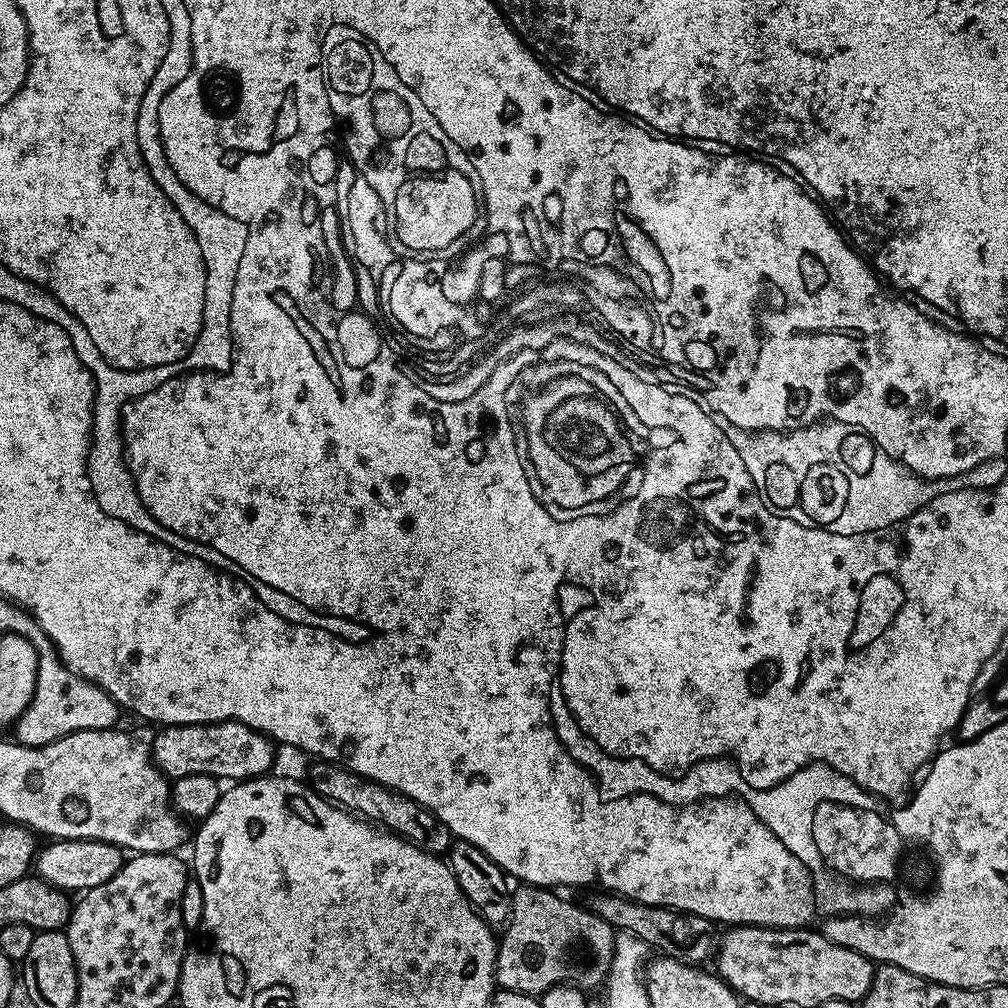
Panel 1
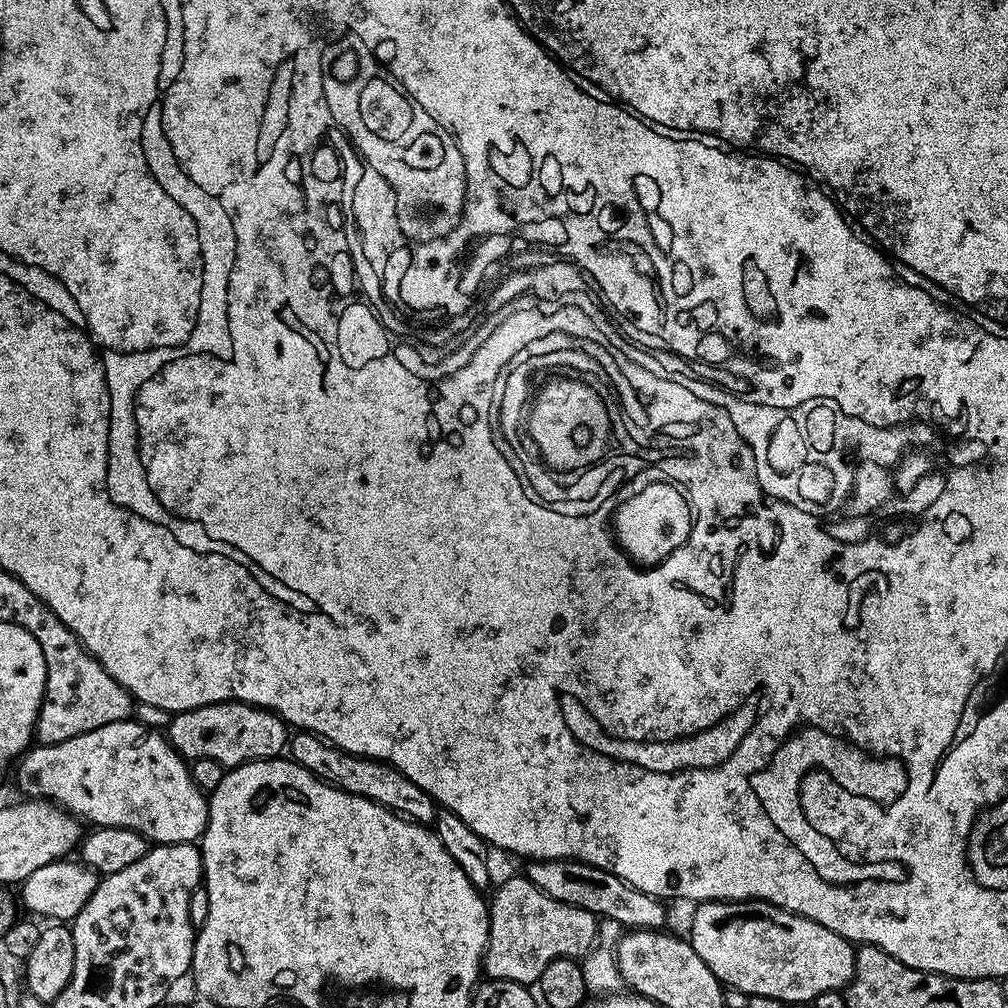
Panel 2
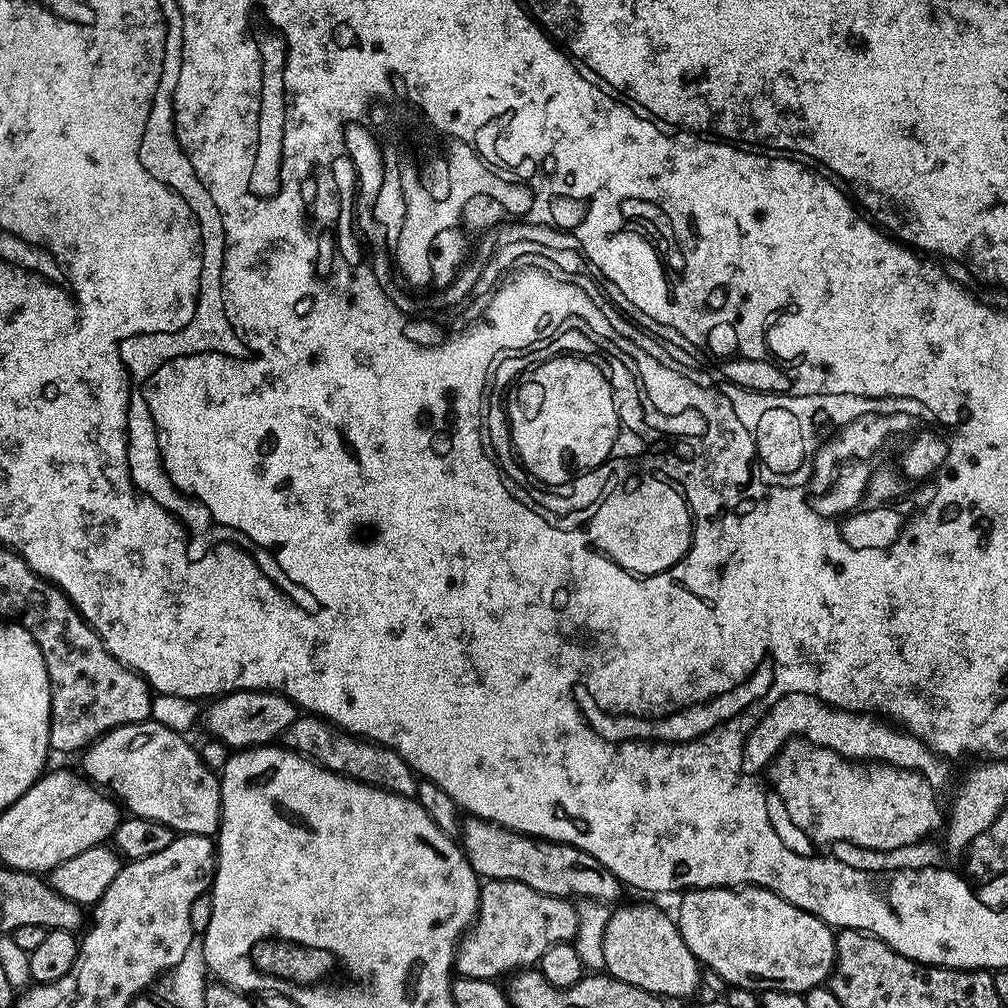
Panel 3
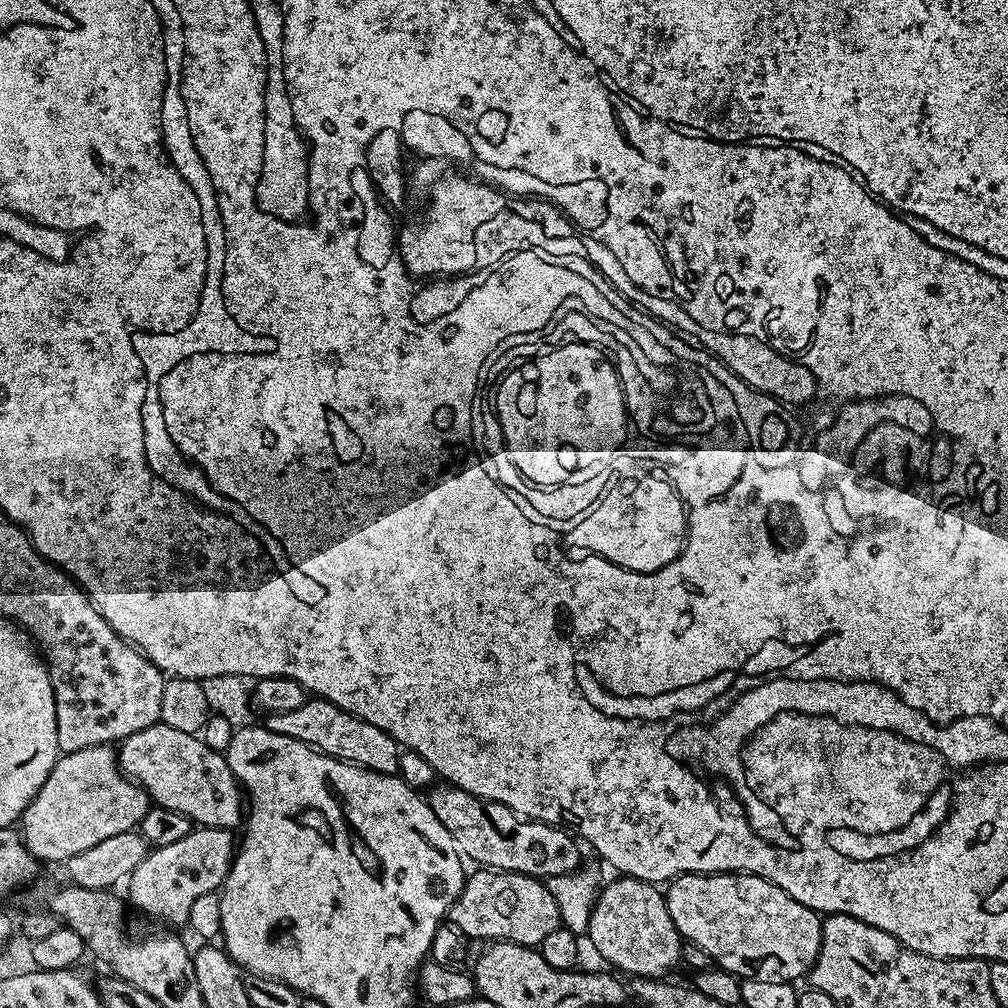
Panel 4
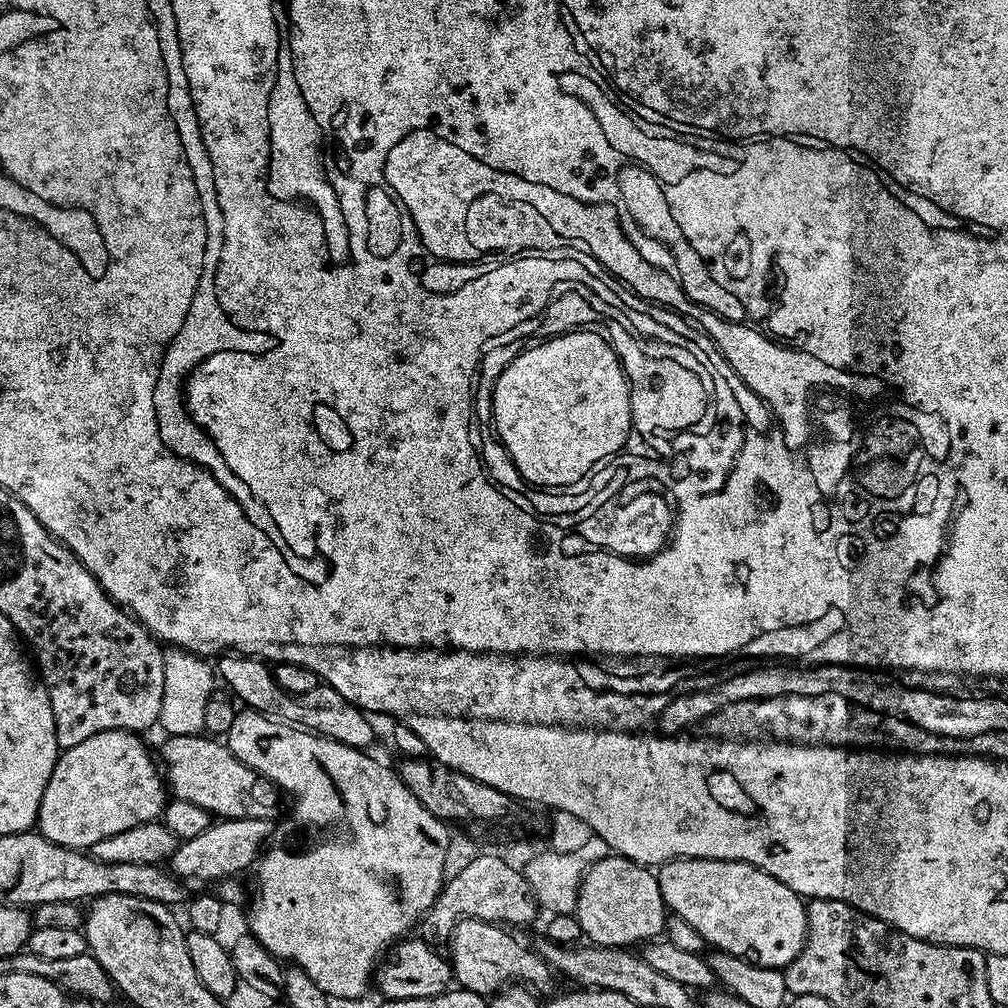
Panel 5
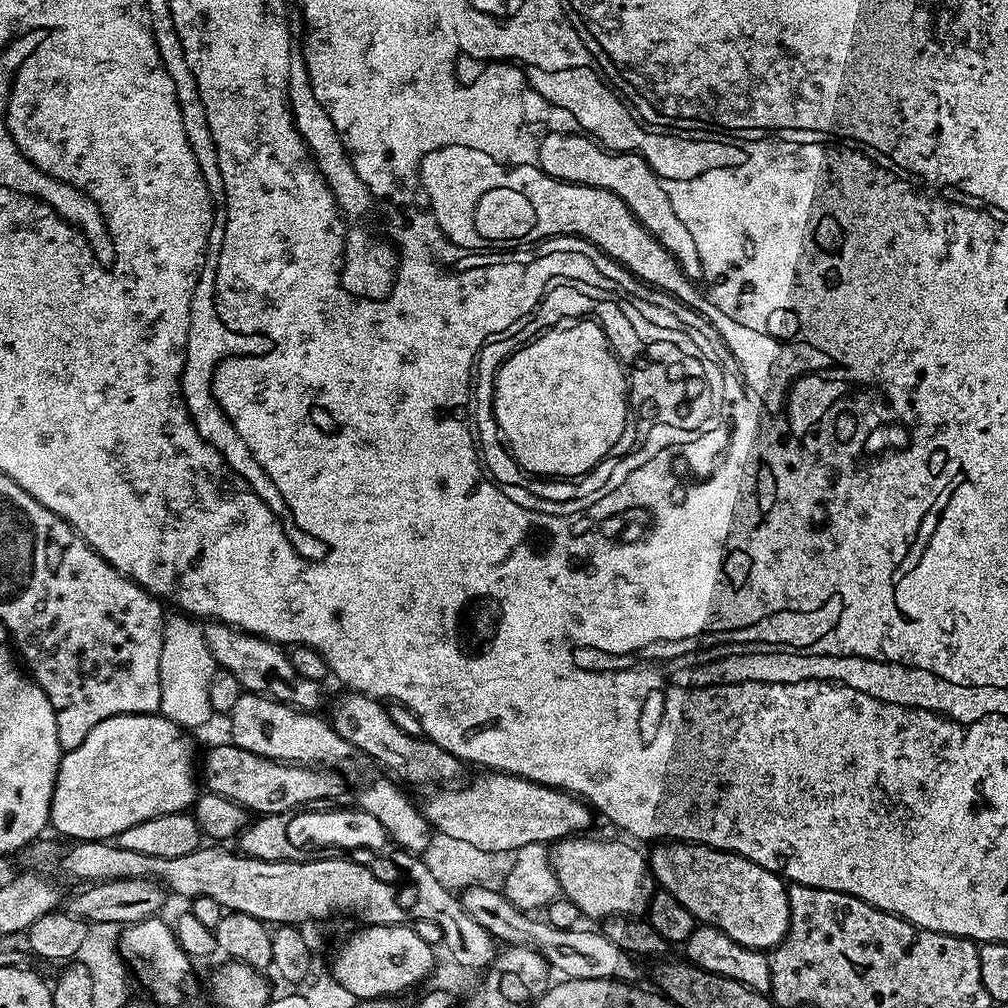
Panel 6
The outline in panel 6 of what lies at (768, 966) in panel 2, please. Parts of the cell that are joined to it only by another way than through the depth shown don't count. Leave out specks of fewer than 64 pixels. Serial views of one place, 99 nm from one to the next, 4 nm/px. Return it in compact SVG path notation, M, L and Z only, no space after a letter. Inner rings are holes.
M660 842L650 852L652 879L674 894L700 924L709 924L747 948L771 950L784 941L790 922L785 881L737 852L723 852L708 844Z

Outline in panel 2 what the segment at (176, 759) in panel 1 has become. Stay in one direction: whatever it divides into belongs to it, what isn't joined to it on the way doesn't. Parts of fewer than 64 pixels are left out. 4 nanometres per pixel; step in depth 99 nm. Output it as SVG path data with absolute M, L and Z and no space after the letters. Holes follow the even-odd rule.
M227 700L225 704L207 704L171 717L166 736L185 761L213 759L227 770L255 760L274 760L289 747L290 728L284 719L268 708ZM168 731L168 732L167 732Z

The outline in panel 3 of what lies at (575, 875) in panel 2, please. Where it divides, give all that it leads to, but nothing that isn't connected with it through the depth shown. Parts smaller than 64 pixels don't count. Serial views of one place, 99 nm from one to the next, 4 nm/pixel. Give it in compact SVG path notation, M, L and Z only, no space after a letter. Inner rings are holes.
M468 816L461 823L458 840L464 849L464 856L470 862L477 877L483 878L485 881L513 880L525 883L532 890L544 895L604 901L609 906L615 905L621 899L619 896L622 885L615 872L606 870L606 866L602 866L602 862L598 862L598 858L586 854L582 848L559 844L553 840L538 840L535 836L525 836L523 832L514 832L502 824L496 824L492 820L480 820L477 816Z

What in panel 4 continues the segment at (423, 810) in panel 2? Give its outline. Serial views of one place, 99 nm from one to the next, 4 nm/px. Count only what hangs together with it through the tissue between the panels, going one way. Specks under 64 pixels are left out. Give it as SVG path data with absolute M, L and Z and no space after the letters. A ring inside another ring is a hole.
M309 698L298 710L269 715L266 726L274 730L274 734L286 734L286 738L308 744L323 756L332 756L344 764L357 764L387 776L399 773L400 743L390 738L386 730L378 730L378 726L334 706L334 702L329 700Z

